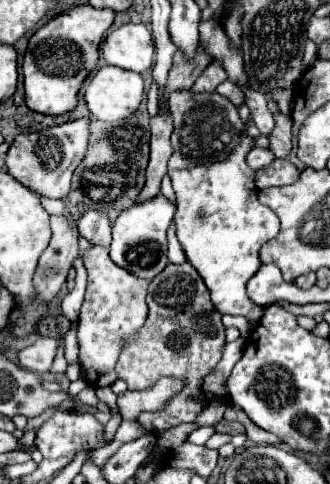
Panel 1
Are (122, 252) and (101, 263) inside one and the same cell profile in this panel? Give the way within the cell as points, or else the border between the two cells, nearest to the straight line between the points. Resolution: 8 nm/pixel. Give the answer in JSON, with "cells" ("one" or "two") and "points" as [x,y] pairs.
{"cells":"two","points":[[109,248],[109,256],[117,266],[125,268],[127,272],[139,278],[150,281]]}

